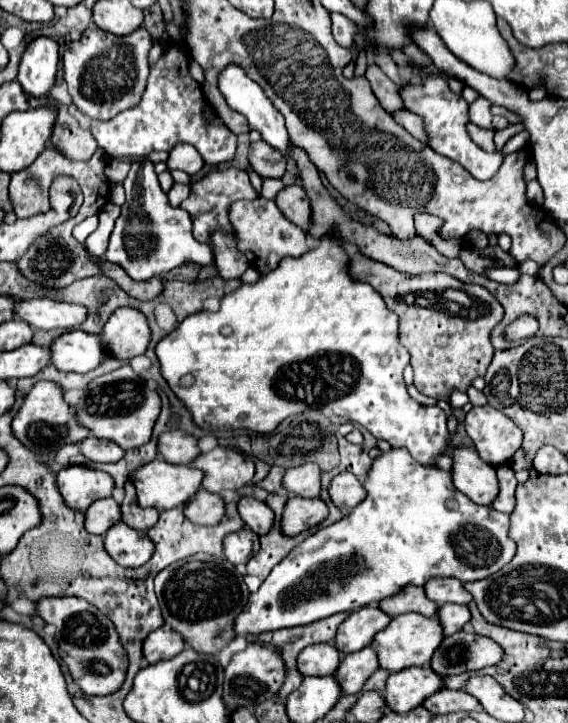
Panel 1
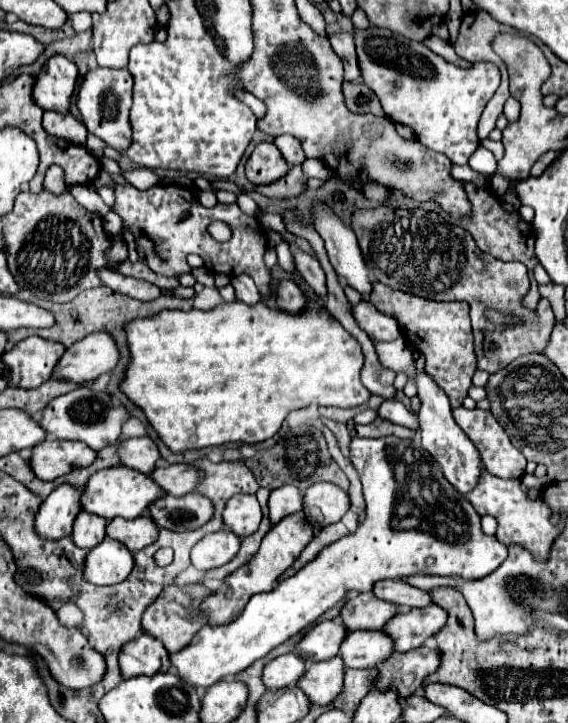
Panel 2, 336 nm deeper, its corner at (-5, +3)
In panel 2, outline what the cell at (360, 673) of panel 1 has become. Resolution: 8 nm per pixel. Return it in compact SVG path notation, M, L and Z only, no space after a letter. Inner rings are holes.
M334 656L316 664L308 664L308 672L300 678L300 688L312 704L328 706L344 688L344 660Z

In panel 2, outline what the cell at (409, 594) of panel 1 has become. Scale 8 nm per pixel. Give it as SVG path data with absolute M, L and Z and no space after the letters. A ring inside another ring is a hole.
M366 592L366 594L358 594L356 598L344 604L342 620L350 632L376 630L376 628L384 628L388 620L394 618L398 612L400 612L398 604L380 600L372 592Z

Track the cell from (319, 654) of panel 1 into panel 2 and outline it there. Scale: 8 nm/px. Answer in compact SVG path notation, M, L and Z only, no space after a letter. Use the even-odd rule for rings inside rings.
M294 652L282 654L264 668L264 684L270 690L286 688L286 686L296 686L300 676L306 672L306 662L302 656L296 656Z

